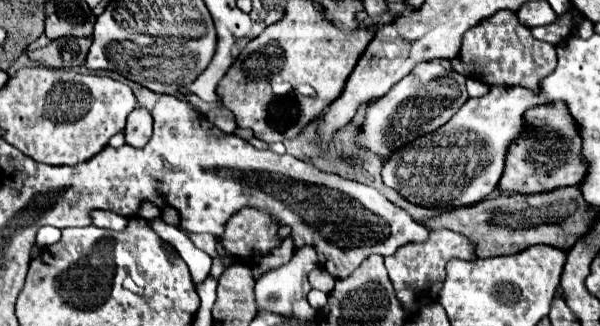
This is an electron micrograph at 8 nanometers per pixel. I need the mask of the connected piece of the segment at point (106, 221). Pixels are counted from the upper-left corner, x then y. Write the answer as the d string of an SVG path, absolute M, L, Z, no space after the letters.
M97 210L91 214L91 220L95 226L99 228L109 228L109 230L123 230L127 228L127 218L125 216L119 216L119 214L113 214L113 212L105 212L105 210Z

